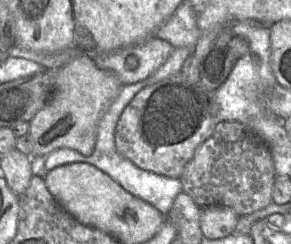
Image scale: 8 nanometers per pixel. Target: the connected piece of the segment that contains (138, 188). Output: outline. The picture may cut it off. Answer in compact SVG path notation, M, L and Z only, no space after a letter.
M175 47L167 59L153 74L146 79L133 84L123 84L118 96L114 99L108 109L101 117L98 128L96 143L93 152L90 155L84 155L72 148L58 148L50 152L46 156L45 169L46 173L61 165L76 162L84 162L100 169L117 183L119 183L126 191L134 196L148 202L154 206L163 215L166 215L172 208L174 199L183 190L181 180L179 178L170 178L159 175L151 171L146 171L137 167L129 159L122 156L115 146L115 129L117 122L133 97L143 88L153 85L165 78L176 75L181 72L182 66L186 58L191 54L191 50L186 47Z

